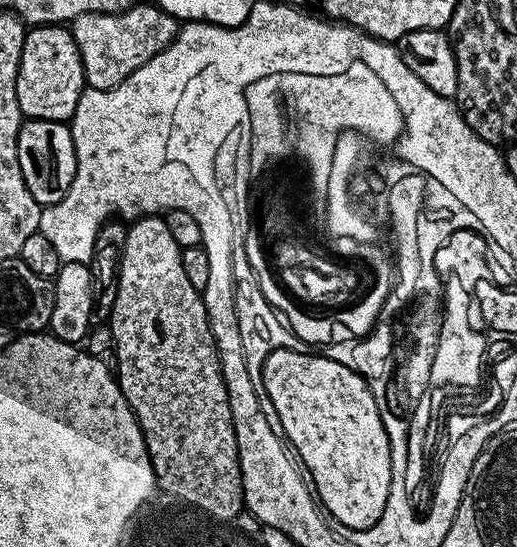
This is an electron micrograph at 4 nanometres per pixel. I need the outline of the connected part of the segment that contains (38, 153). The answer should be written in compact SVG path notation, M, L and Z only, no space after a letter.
M38 118L22 121L17 151L23 180L40 206L50 206L67 196L67 188L71 188L71 180L75 176L77 157L73 147L73 131L66 123Z

